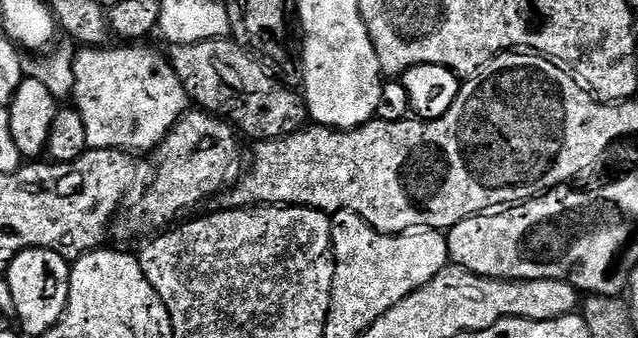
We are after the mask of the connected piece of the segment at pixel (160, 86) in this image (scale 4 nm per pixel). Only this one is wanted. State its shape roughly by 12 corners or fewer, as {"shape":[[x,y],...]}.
{"shape":[[81,47],[89,149],[156,150],[191,102],[164,52]]}

